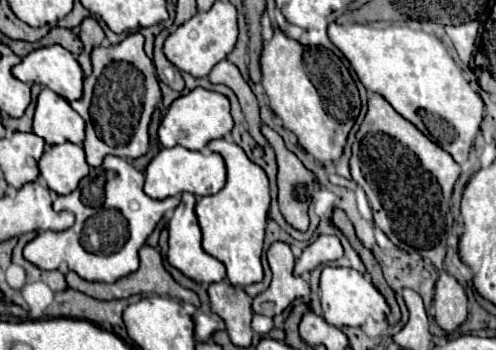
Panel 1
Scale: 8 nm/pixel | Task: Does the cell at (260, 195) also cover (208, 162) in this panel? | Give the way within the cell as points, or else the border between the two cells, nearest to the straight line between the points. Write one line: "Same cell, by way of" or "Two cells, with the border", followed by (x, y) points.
Two cells, with the border (197, 199), (215, 195), (215, 193), (223, 189), (226, 183), (226, 165), (223, 157), (219, 153), (206, 149)

